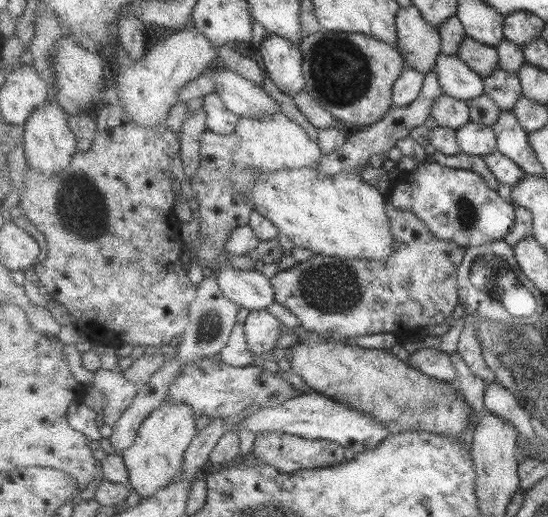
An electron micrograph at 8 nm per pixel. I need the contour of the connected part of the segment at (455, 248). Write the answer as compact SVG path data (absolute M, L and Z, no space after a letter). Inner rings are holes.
M387 204L387 214L391 221L395 250L391 258L382 261L344 259L314 253L306 261L281 270L270 277L270 285L275 289L275 301L288 308L304 329L321 337L341 341L353 341L354 337L391 333L398 329L418 329L430 325L442 325L454 313L459 300L459 267L467 248L456 242L444 241L428 227L428 224L412 210L397 208Z

